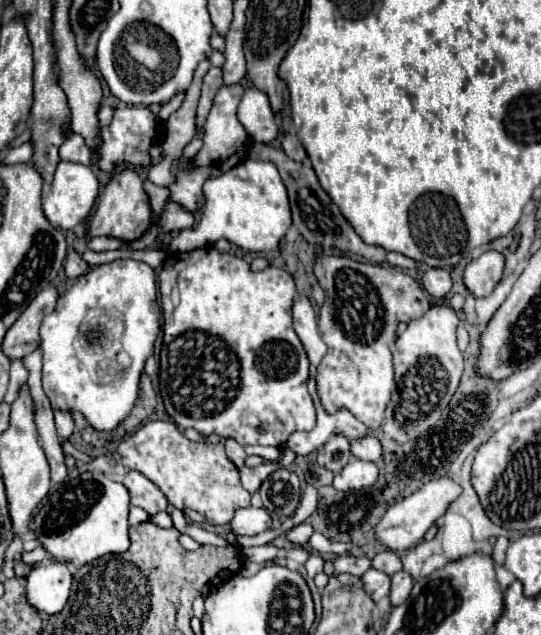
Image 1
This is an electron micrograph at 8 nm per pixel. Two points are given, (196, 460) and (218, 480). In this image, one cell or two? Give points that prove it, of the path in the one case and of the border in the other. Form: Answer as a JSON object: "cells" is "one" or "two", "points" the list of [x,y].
{"cells":"one","points":[[210,466]]}

